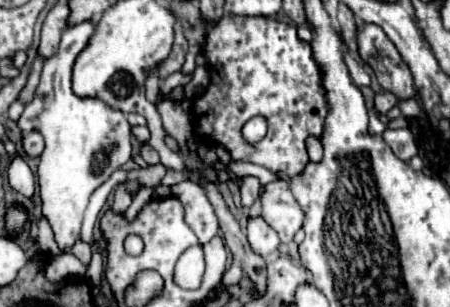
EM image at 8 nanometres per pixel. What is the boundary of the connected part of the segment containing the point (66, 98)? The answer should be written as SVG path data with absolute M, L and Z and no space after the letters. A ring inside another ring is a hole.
M91 21L63 31L59 55L45 61L35 97L25 105L25 111L17 119L21 131L37 129L45 137L45 151L39 157L41 161L37 169L41 209L43 217L53 229L55 243L63 253L71 251L79 237L83 213L91 193L115 169L131 159L131 127L127 123L127 115L107 107L105 103L99 103L99 99L79 99L71 91L71 63L75 61L75 55L83 51L93 31L95 27ZM101 149L107 151L107 163L101 173L95 173L93 159L97 153L101 153Z

